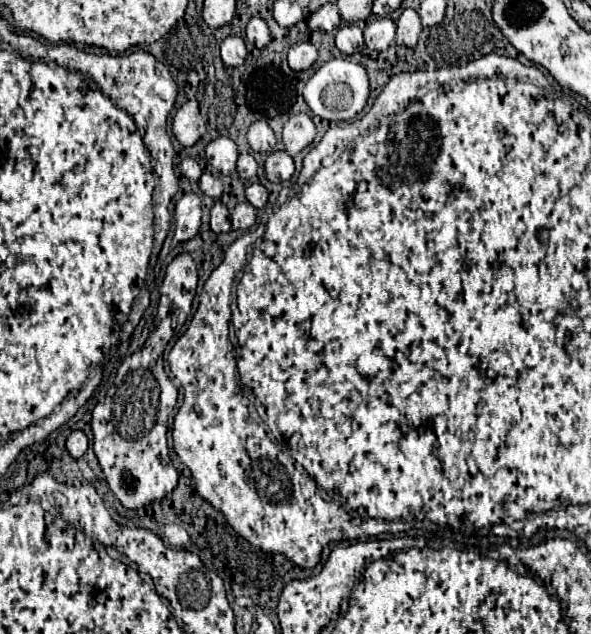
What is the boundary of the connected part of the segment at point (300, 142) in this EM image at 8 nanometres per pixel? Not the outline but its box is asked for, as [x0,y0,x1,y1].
[283,113,315,155]

